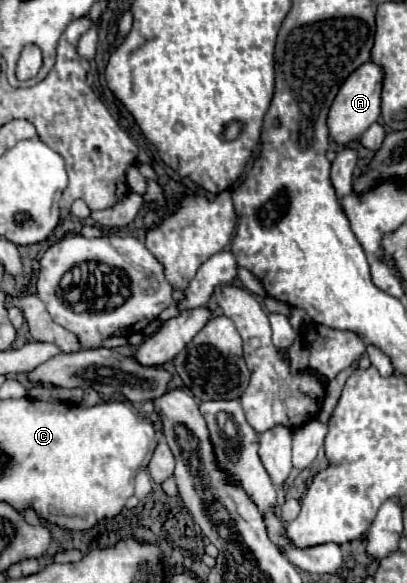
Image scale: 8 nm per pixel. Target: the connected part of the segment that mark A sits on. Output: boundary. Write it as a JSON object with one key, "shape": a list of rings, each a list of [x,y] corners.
{"shape":[[[367,61],[363,63],[363,67],[359,67],[359,71],[351,73],[351,79],[347,79],[347,83],[343,83],[343,87],[339,89],[339,95],[335,97],[335,103],[331,103],[331,111],[329,111],[329,133],[337,143],[349,143],[357,137],[361,137],[369,125],[373,125],[375,121],[379,121],[381,117],[381,89],[383,89],[383,67]]]}

